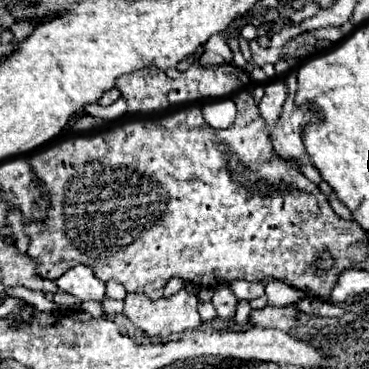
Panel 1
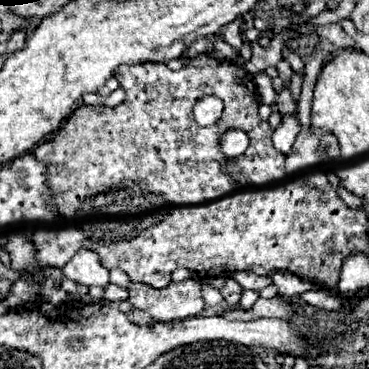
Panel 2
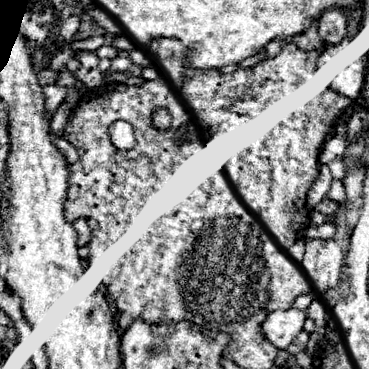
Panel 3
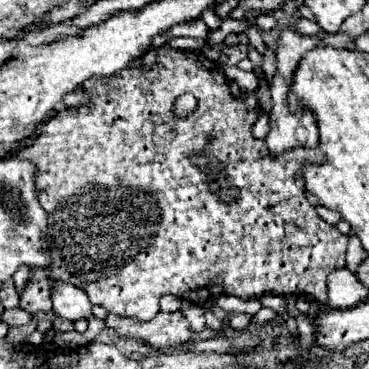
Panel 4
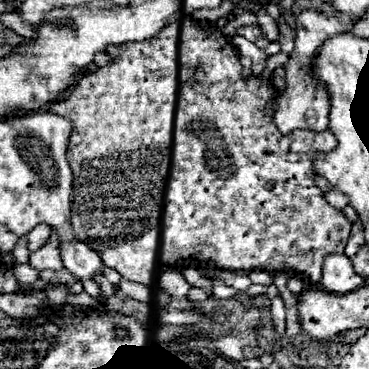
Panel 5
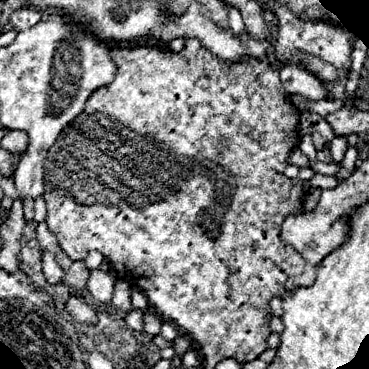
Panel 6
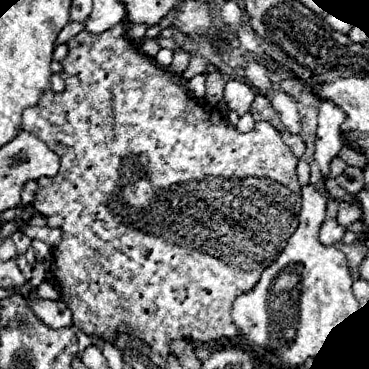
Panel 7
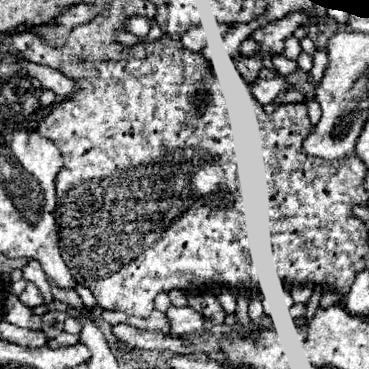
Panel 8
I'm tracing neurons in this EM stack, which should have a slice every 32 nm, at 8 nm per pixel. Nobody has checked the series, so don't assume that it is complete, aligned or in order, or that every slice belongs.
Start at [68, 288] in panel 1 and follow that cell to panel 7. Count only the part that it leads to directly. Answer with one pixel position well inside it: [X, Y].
[297, 309]

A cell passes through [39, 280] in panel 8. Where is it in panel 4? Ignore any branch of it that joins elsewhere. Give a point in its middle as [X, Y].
[23, 275]

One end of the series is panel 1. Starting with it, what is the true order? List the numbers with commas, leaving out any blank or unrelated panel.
1, 2, 3, 4, 5, 6, 7, 8

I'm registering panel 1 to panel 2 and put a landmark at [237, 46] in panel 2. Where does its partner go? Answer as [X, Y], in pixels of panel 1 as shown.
[235, 46]

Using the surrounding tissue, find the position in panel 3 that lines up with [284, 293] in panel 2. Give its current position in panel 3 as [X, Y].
[341, 158]

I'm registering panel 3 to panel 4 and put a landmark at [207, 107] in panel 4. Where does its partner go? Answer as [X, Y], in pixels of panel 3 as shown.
[132, 111]

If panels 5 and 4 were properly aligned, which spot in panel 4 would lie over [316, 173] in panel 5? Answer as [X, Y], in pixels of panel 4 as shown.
[312, 190]

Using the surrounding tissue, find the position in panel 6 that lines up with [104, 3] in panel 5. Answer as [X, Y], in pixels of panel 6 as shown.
[218, 7]

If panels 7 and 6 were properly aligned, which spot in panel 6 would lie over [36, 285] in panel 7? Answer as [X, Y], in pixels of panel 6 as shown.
[312, 110]

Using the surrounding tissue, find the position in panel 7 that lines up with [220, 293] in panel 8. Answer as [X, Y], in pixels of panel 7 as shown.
[196, 96]

